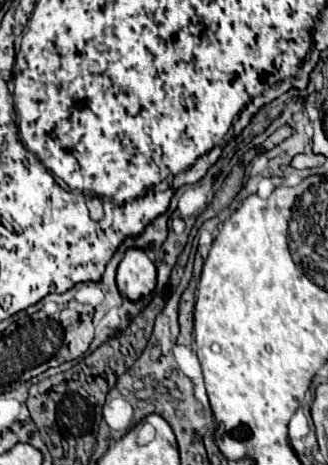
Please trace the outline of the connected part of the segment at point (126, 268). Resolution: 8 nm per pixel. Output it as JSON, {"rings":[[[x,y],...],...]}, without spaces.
{"rings":[[[128,249],[124,259],[118,265],[116,285],[120,295],[126,295],[130,301],[146,297],[156,287],[156,267],[142,249]]]}

